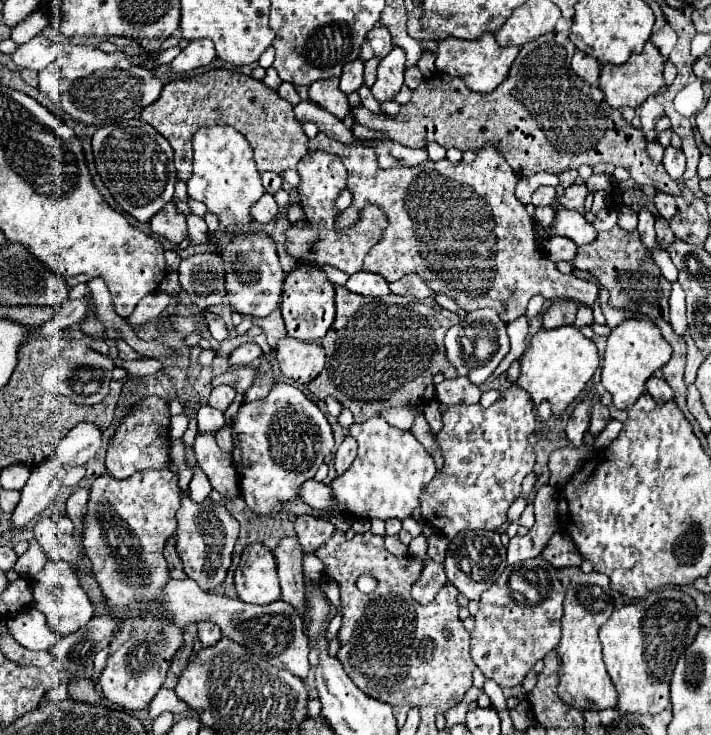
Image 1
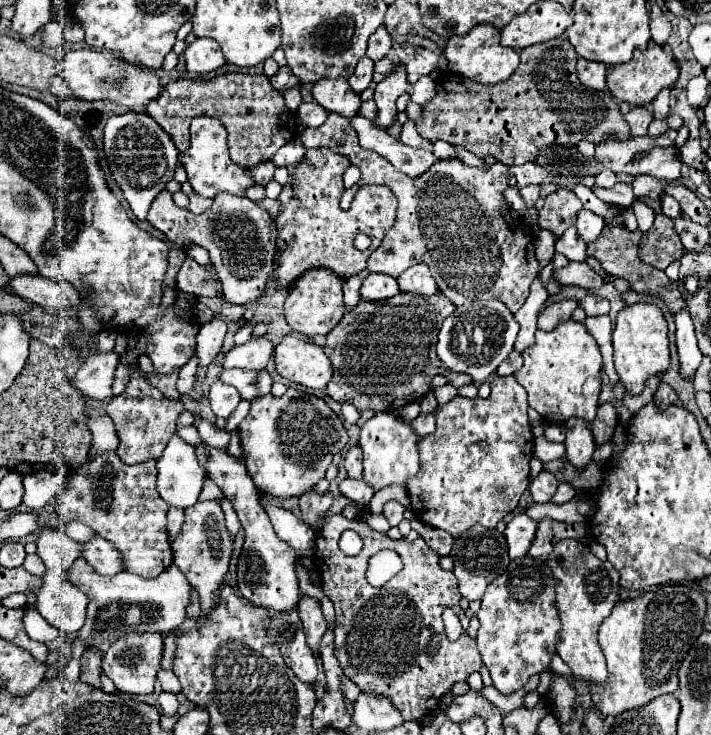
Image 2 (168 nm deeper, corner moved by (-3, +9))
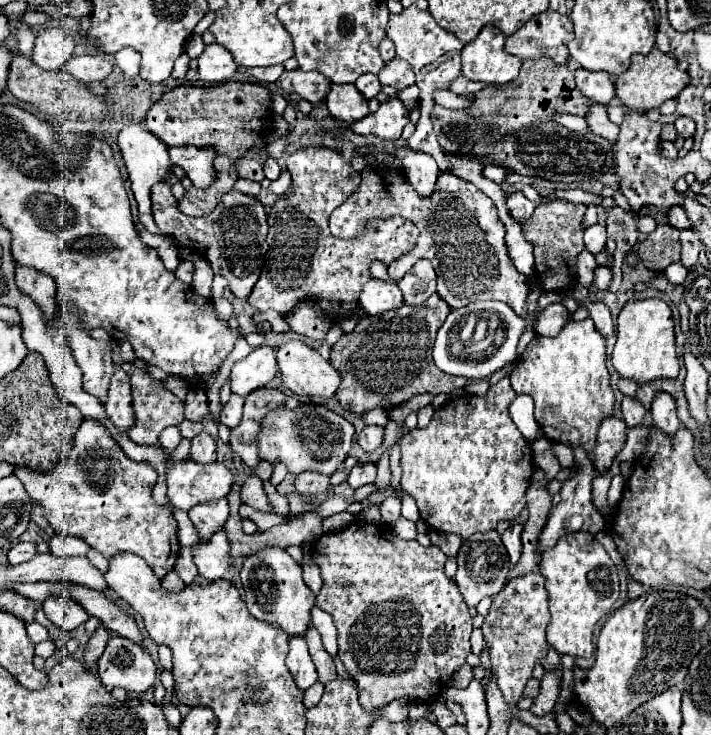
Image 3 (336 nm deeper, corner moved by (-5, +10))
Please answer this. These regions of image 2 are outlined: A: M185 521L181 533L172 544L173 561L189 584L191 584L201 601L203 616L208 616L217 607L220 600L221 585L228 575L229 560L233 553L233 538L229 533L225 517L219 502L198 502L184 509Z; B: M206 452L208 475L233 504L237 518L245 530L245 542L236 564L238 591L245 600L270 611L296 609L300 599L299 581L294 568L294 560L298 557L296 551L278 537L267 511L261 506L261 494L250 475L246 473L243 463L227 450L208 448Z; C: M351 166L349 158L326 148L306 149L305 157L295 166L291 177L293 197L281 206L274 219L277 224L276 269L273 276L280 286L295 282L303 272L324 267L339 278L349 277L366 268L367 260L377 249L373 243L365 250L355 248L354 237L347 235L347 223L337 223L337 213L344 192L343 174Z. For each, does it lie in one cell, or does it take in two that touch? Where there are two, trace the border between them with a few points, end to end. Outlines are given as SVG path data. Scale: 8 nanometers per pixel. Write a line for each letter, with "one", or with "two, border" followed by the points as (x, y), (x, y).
A: one
B: one
C: one

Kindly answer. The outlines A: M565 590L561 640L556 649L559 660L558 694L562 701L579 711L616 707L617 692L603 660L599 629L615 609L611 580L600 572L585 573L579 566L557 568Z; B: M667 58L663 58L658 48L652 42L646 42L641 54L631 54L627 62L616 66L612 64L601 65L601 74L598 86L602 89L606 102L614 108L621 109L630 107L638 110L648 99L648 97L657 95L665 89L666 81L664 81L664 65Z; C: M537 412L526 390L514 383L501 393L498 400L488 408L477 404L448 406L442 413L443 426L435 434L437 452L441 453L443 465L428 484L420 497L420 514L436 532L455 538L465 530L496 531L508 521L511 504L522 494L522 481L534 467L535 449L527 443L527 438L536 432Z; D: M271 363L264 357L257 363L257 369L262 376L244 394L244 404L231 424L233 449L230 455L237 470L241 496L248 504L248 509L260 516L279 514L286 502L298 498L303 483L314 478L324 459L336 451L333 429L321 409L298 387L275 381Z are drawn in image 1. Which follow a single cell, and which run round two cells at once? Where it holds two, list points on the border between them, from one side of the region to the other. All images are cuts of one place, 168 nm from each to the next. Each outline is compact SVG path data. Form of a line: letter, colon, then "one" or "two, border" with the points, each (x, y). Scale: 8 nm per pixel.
A: one
B: one
C: one
D: two, border (276, 381), (264, 397), (247, 401), (244, 404)

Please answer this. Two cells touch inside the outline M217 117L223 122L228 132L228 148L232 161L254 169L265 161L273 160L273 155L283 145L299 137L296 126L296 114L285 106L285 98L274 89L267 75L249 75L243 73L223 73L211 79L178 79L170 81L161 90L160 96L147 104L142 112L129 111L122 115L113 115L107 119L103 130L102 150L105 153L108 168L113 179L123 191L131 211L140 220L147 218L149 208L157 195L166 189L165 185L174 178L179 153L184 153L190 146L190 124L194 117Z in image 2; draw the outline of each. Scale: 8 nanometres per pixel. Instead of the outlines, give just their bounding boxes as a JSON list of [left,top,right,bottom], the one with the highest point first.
[[145,73,299,169],[102,111,180,220]]

